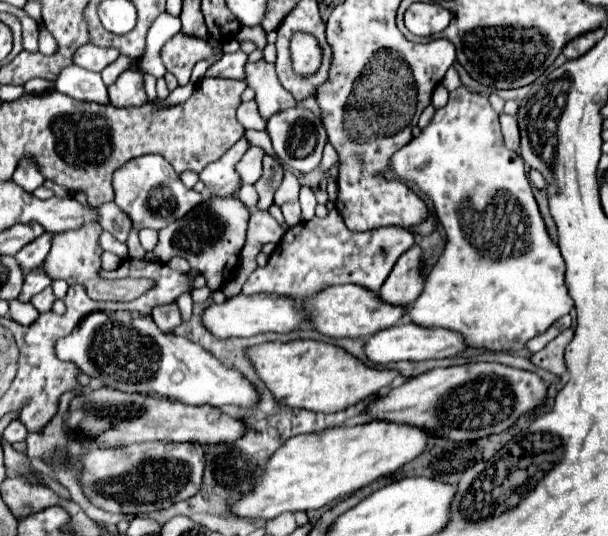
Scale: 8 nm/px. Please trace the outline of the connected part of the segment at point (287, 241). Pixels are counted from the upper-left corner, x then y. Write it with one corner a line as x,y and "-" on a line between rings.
334,208
326,218
314,216
308,222
288,228
268,264
264,268
256,268
248,276
242,294
272,292
304,300
334,284
358,284
376,292
376,288
380,288
388,278
388,272
394,268
400,254
404,254
412,244
414,236
400,226
350,232

